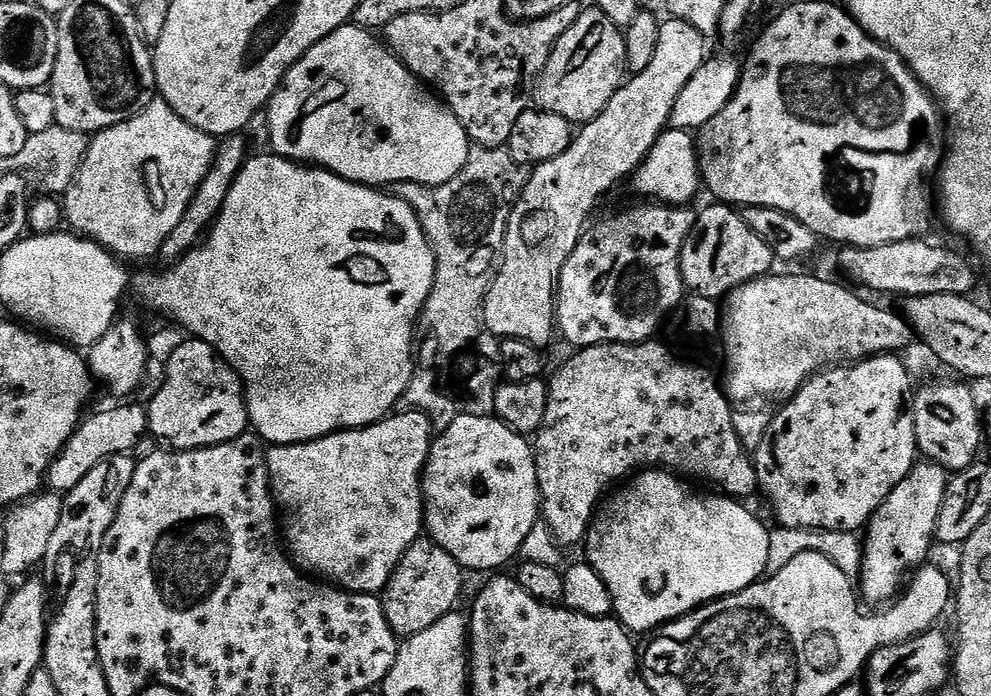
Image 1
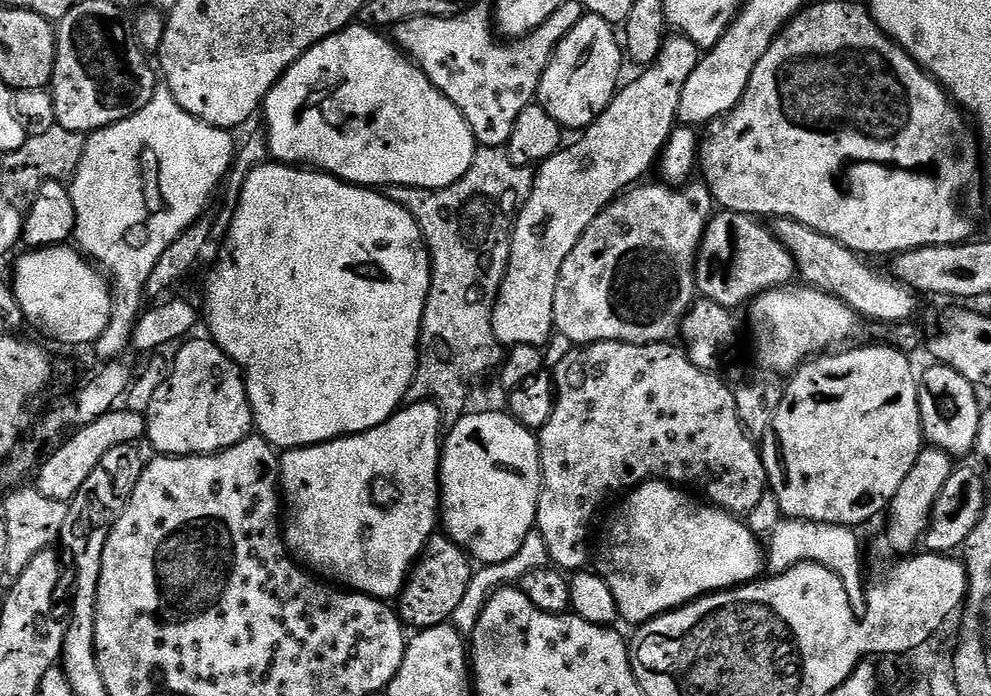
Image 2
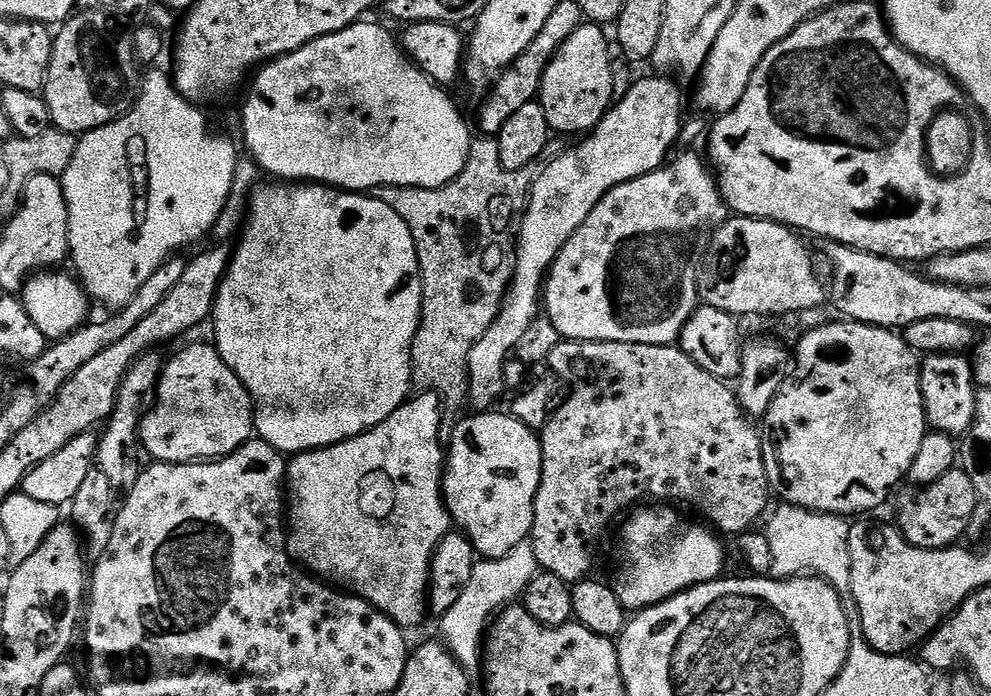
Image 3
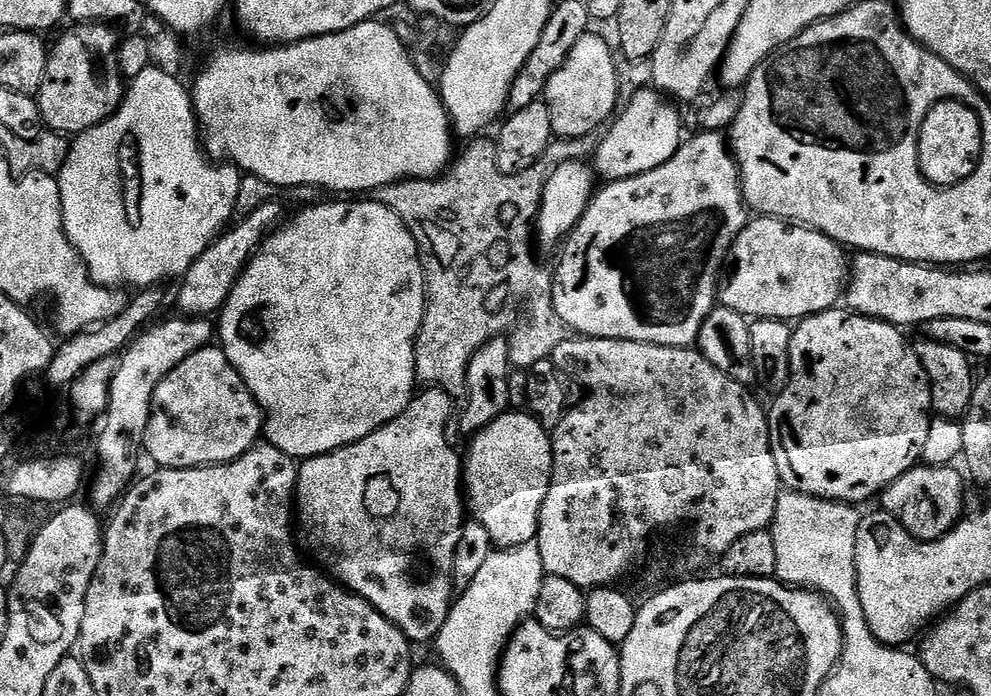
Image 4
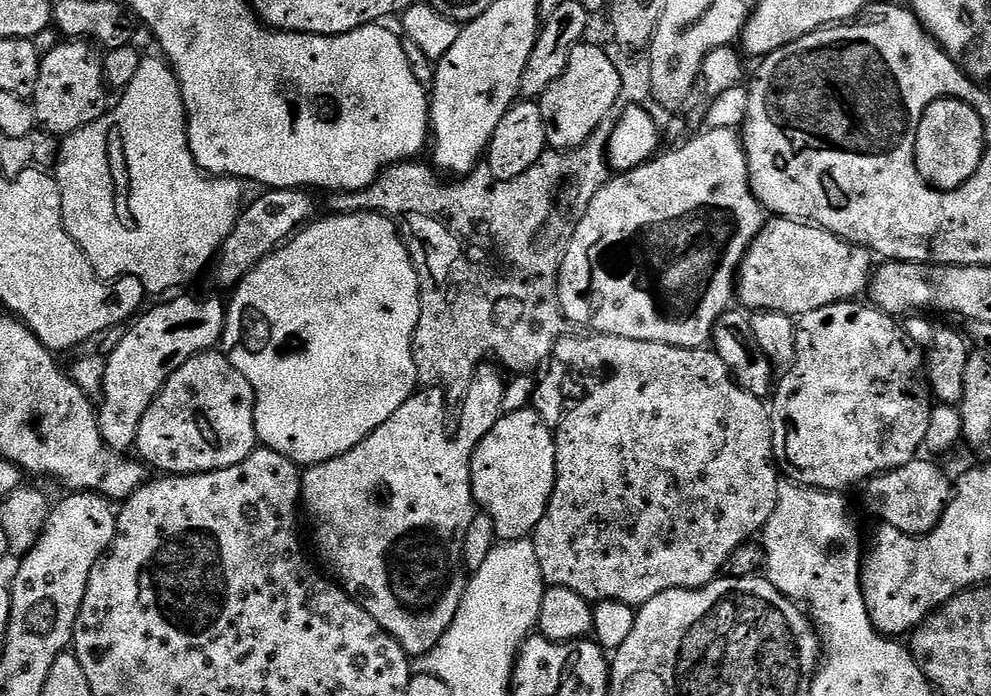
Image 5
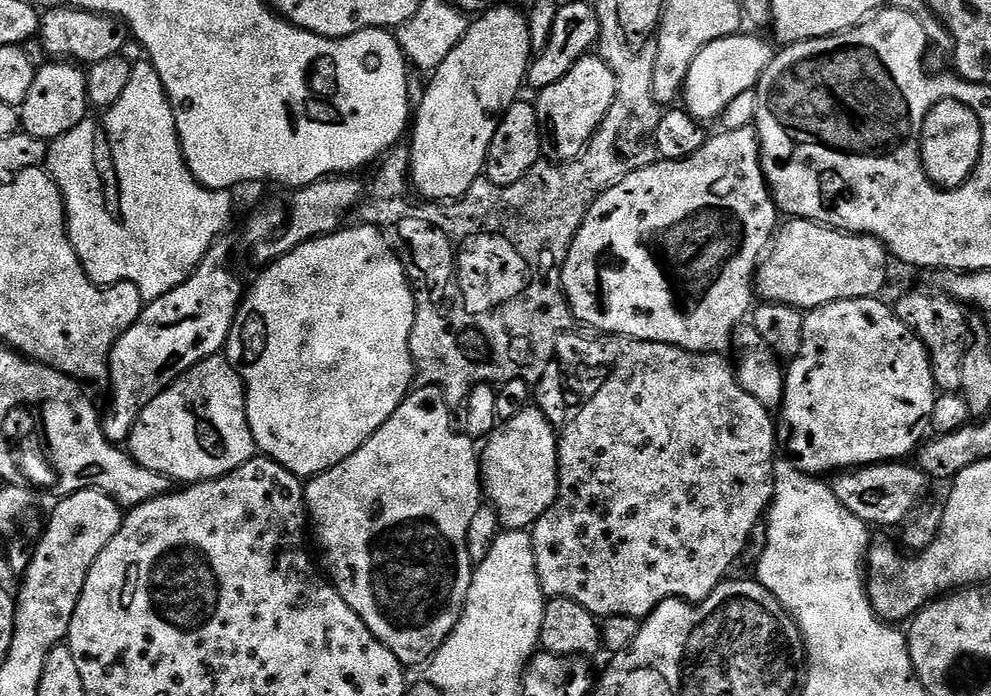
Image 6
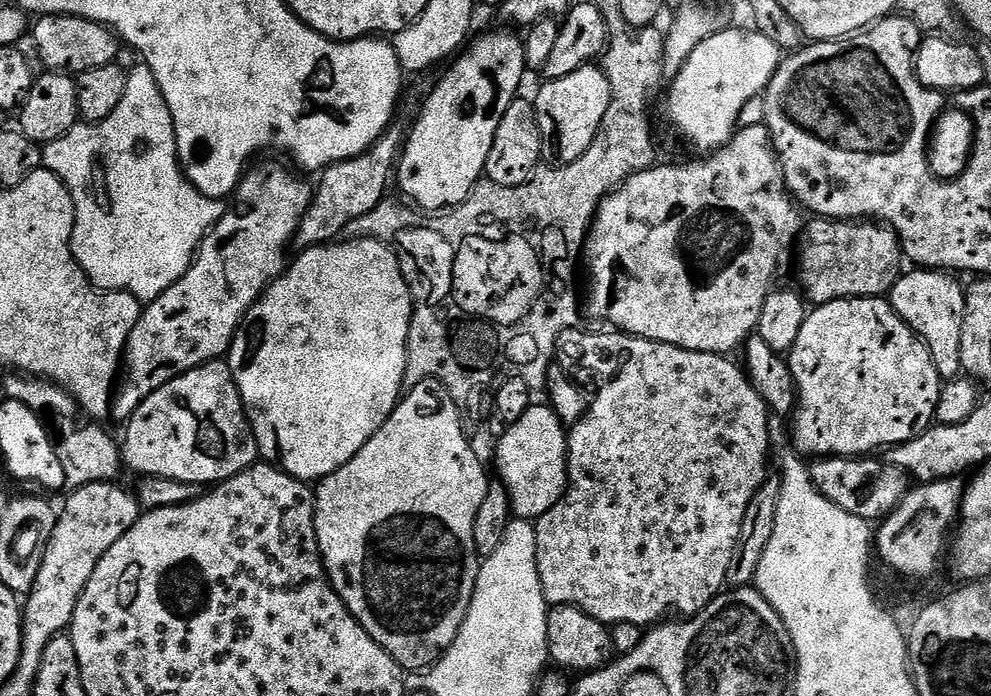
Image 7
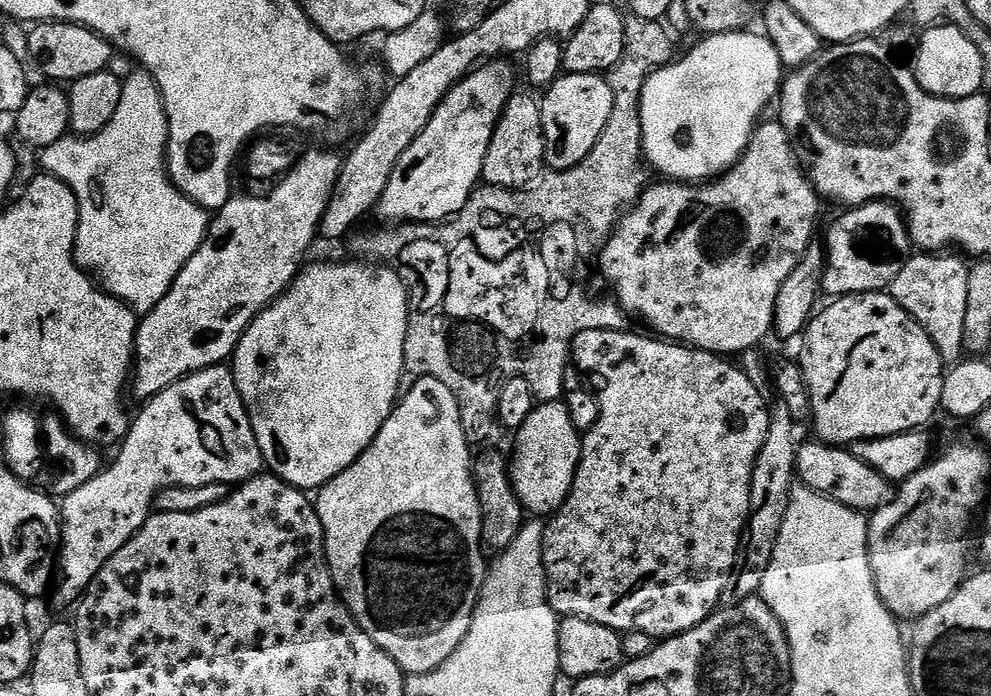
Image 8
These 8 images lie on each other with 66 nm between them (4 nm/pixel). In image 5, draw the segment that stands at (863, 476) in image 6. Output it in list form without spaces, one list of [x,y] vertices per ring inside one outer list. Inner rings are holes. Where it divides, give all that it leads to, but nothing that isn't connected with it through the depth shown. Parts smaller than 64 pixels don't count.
[[[917,458],[906,466],[872,477],[862,488],[865,510],[877,516],[877,521],[894,526],[905,537],[927,537],[945,519],[948,502],[954,495],[953,481],[948,481],[947,474],[936,464],[939,463],[928,458]]]

